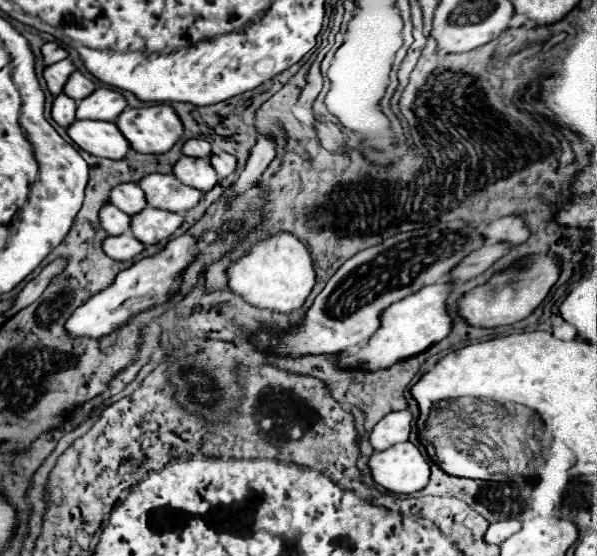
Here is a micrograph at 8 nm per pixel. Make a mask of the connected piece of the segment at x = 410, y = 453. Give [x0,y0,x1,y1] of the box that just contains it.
[369,441,429,495]

